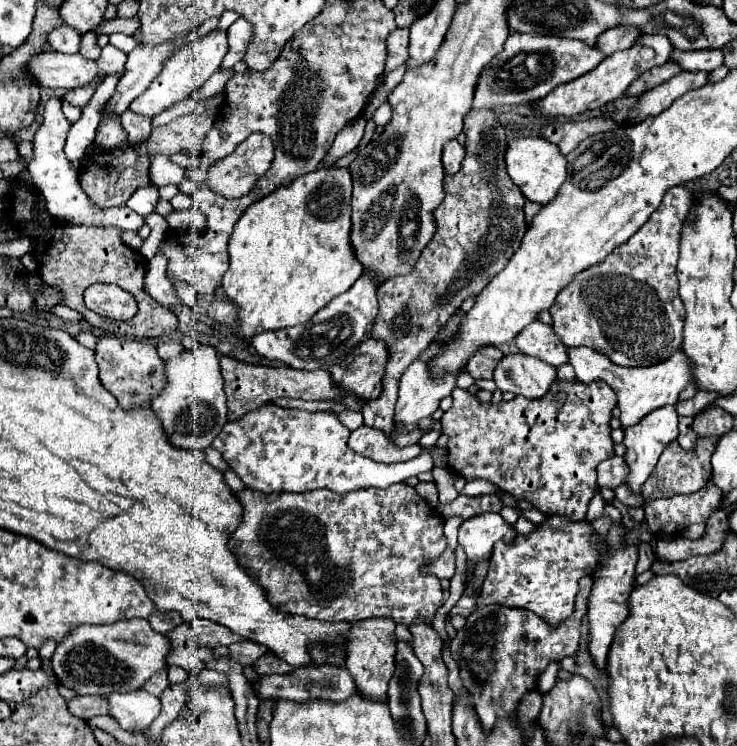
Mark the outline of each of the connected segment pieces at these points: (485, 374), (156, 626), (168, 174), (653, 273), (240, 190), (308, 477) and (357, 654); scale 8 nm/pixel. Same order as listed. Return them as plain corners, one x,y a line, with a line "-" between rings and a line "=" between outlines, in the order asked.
487,346
485,350
483,350
483,348
477,350
477,352
469,358
465,370
467,370
475,380
479,380
479,378
491,380
493,370
495,370
495,366
497,366
497,362
499,362
501,358
503,358
503,352
501,352
499,348
=
155,610
155,612
151,614
151,618
149,618
149,624
153,626
153,630
157,630
157,632
161,632
161,634
171,632
171,630
177,628
181,622
183,622
183,618
181,618
181,614
175,612
175,610
167,610
167,612
=
155,154
151,158
151,166
149,166
149,178
155,186
167,186
167,184
179,184
185,176
185,170
181,166
177,166
175,162
171,162
167,156
163,154
=
673,186
665,192
661,206
625,244
617,246
603,262
589,266
577,274
555,298
555,306
549,308
553,318
553,330
561,336
565,346
587,346
605,354
617,366
653,366
669,358
681,346
681,330
685,308
677,294
679,282
675,276
679,238
683,222
693,206
693,194
685,186
=
251,134
247,136
237,150
217,162
207,176
209,186
227,198
239,198
253,188
253,182
269,168
273,160
273,144
265,134
=
265,404
235,422
227,422
211,446
221,452
223,460
247,488
263,494
297,494
317,488
345,494
361,488
387,488
433,468
429,448
423,448
423,454
409,462
377,464
353,452
347,446
347,438
349,430
343,428
333,412
303,412
=
369,618
355,622
347,632
345,668
351,672
361,696
367,700
387,700
387,684
395,672
395,622
391,618

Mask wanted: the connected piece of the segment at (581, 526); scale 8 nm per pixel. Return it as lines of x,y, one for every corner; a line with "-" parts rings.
547,516
537,530
517,534
511,544
497,542
476,607
501,604
509,608
527,608
549,626
561,624
575,610
575,596
579,592
577,582
597,566
597,542
599,536
591,522
573,522
563,516

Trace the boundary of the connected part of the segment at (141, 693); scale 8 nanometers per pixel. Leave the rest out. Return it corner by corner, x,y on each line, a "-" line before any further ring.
133,690
127,694
109,694
111,716
123,730
147,728
161,712
161,702
145,690

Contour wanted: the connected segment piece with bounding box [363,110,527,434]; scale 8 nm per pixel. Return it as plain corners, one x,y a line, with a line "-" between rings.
469,110
463,120
463,134
467,136
465,142
465,160
461,164
461,170
453,176
445,176
445,200
435,210
437,218
437,232
431,238
429,246
421,252
421,258
413,272
409,276
391,278
391,282
385,282
377,290
379,298
379,316
373,322
371,336
381,338
389,346
389,362
387,362
387,374
383,378
383,392
377,400
369,400
363,408
365,426
383,430
385,434
393,432
393,410
397,402
397,382
401,374
407,370
407,366
435,340
441,326
461,308
463,300
469,296
477,296
491,278
495,278
497,272
505,268
505,262
515,254
517,246
521,246
521,238
527,230
525,226
525,214
523,204
525,198
517,186
513,186
507,170
505,170
505,130
495,120
495,114
491,110

